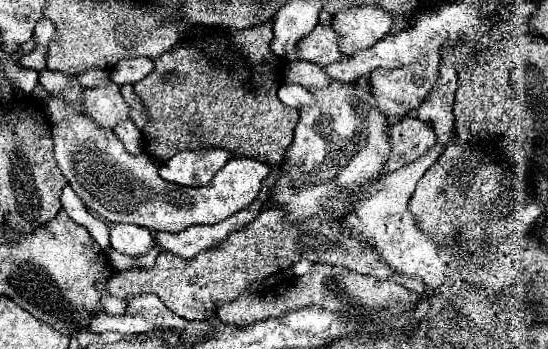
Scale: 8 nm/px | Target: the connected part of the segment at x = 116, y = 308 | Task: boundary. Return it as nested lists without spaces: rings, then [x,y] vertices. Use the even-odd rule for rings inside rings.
[[[105,282],[103,284],[98,284],[98,289],[101,290],[101,304],[104,311],[110,315],[122,315],[126,311],[126,302],[115,296],[111,296],[105,288]]]

